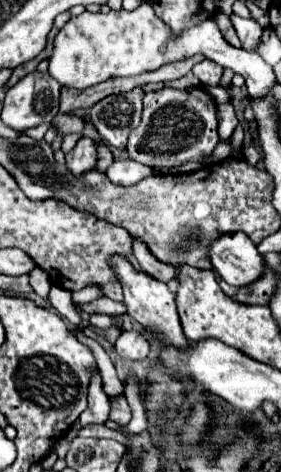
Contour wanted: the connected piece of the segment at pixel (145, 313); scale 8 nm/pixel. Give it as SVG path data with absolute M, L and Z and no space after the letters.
M122 256L112 258L112 268L124 288L124 304L128 308L128 314L134 320L138 320L144 328L158 330L158 334L162 334L162 338L166 338L166 342L170 342L170 346L190 346L184 332L182 332L180 318L176 312L176 294L170 292L168 286L158 282L156 278L150 278L144 272L136 272Z

